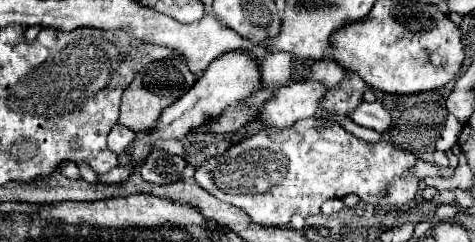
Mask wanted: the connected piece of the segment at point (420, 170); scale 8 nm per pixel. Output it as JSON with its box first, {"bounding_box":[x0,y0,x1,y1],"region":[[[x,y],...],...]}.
{"bounding_box":[413,160,439,180],"region":[[[417,160],[415,166],[413,166],[413,176],[419,178],[419,180],[423,180],[425,177],[439,176],[439,170],[439,167],[431,166],[431,164],[423,162],[423,160]]]}

